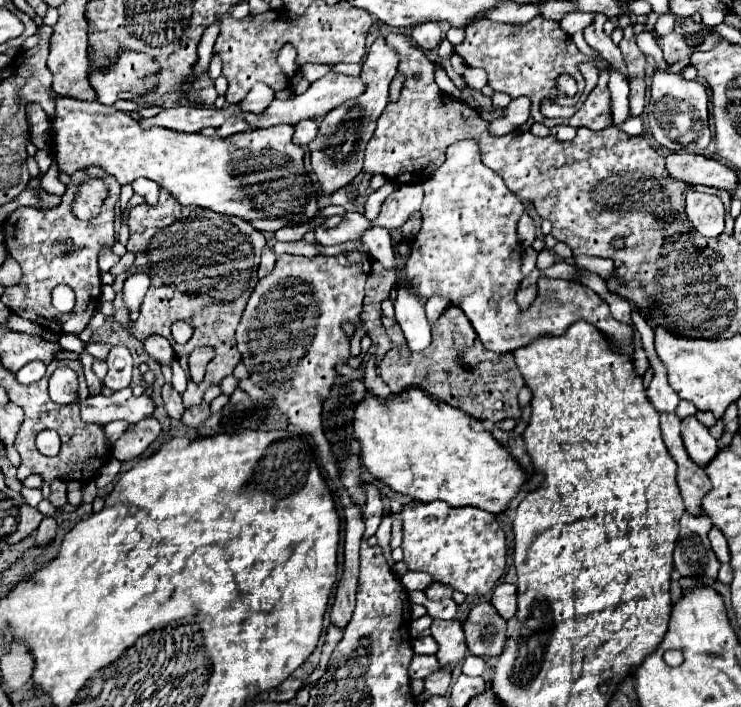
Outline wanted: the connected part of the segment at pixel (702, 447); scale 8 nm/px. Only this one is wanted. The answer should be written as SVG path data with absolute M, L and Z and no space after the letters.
M695 416L681 420L681 436L691 460L699 466L707 466L717 454L717 440L709 434L709 428L703 426Z

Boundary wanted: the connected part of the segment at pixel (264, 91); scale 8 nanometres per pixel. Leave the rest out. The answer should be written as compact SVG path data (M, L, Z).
M255 84L249 94L241 100L241 108L247 110L247 112L255 112L255 114L261 114L269 104L271 100L275 98L275 92L267 86L267 84Z

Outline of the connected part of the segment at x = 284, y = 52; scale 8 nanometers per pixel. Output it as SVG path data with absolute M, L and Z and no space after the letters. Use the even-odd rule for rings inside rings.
M285 44L279 50L279 56L277 56L277 62L283 68L285 76L289 76L289 84L291 86L295 86L303 78L301 72L299 72L299 68L297 68L297 64L295 64L295 56L297 56L297 52L295 52L295 48L291 44Z

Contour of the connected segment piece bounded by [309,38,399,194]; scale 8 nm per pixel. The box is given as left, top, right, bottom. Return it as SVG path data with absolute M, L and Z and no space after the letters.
M377 38L367 50L367 58L365 58L363 70L361 70L361 80L365 82L365 92L361 96L357 96L355 100L347 100L341 106L333 108L319 124L319 134L311 142L311 144L315 144L315 148L309 152L309 156L311 156L313 172L315 172L315 160L317 162L321 160L321 168L317 166L317 180L321 184L323 194L333 194L335 190L345 186L345 162L361 162L365 146L367 146L369 138L373 136L375 120L379 118L385 104L389 102L389 84L397 72L397 62L399 62L399 58L397 58L395 50L389 48L383 38Z

